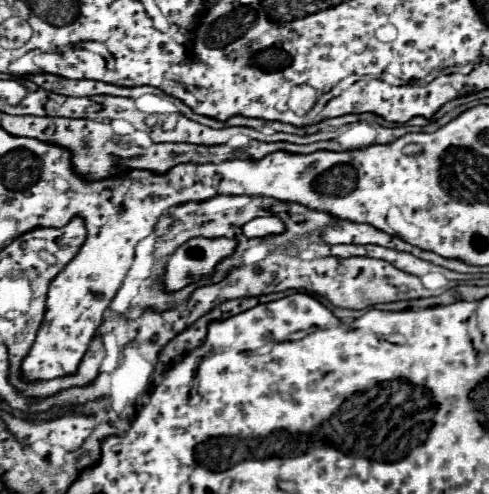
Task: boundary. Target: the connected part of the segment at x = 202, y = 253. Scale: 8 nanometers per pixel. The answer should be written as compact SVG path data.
M226 237L192 238L184 242L172 254L170 266L166 266L164 274L166 290L180 290L188 282L208 276L224 256L230 256L234 252L234 248L236 240Z

